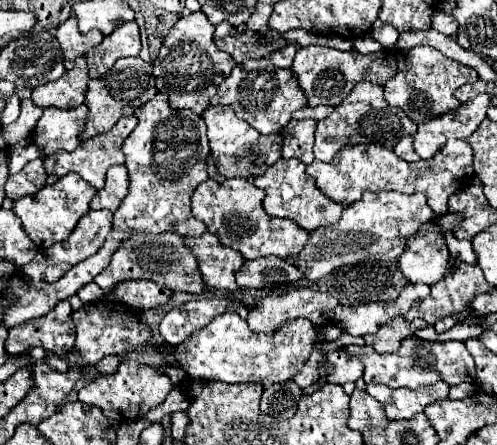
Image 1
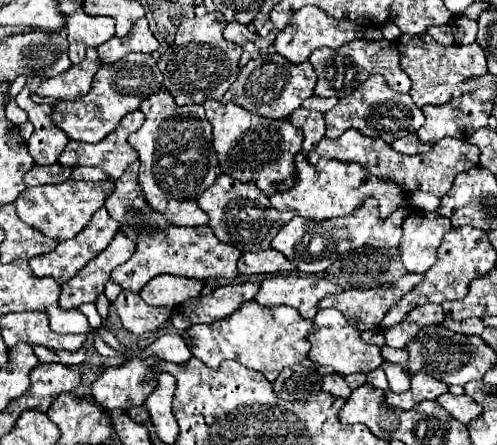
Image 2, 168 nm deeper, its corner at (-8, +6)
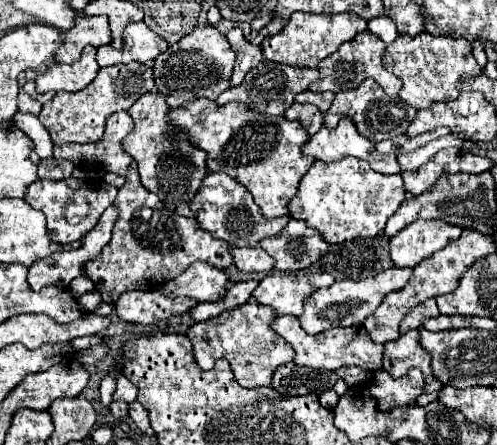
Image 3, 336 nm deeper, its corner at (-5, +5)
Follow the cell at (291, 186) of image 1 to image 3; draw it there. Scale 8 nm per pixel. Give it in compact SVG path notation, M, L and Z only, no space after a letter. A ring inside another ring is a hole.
M343 158L341 162L329 164L317 160L301 178L299 192L289 202L289 214L295 220L303 220L309 228L319 230L331 244L339 244L345 240L379 236L389 216L397 212L403 200L405 188L401 174L379 174L357 158Z

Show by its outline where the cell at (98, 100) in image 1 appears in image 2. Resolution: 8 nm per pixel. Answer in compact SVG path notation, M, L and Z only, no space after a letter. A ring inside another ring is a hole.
M128 53L128 57L122 57L112 65L102 65L94 75L92 89L84 97L58 101L54 105L52 119L62 131L66 131L70 139L98 143L120 125L120 119L124 115L136 111L146 97L158 93L162 87L162 73L156 65L156 59L144 53Z

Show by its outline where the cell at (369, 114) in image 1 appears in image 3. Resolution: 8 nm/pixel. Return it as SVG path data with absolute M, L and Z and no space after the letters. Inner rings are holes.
M365 80L365 82L361 82L361 86L349 90L349 92L335 94L335 100L325 114L325 126L335 128L343 116L349 116L355 122L359 134L367 136L371 142L381 142L381 140L405 134L405 130L413 122L415 114L417 114L417 110L413 106L391 100L373 80Z

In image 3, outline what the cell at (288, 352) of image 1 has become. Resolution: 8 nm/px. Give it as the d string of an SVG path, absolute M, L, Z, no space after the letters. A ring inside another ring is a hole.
M247 302L239 308L225 310L217 318L209 318L205 322L197 322L193 328L189 328L187 336L191 338L195 360L203 370L209 370L215 360L225 358L229 360L235 380L243 388L259 388L259 386L271 386L271 376L277 370L277 366L289 362L295 358L295 350L273 332L271 322L277 316L269 306L261 306L255 302Z

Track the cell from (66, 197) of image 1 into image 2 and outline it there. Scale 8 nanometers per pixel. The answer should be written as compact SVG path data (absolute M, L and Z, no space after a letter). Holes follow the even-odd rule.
M68 179L58 185L30 187L24 189L16 199L16 211L24 223L40 229L46 237L54 241L68 241L88 225L94 211L104 205L104 199L112 193L112 189L114 189L112 181L92 183L92 181L74 181L74 179Z

